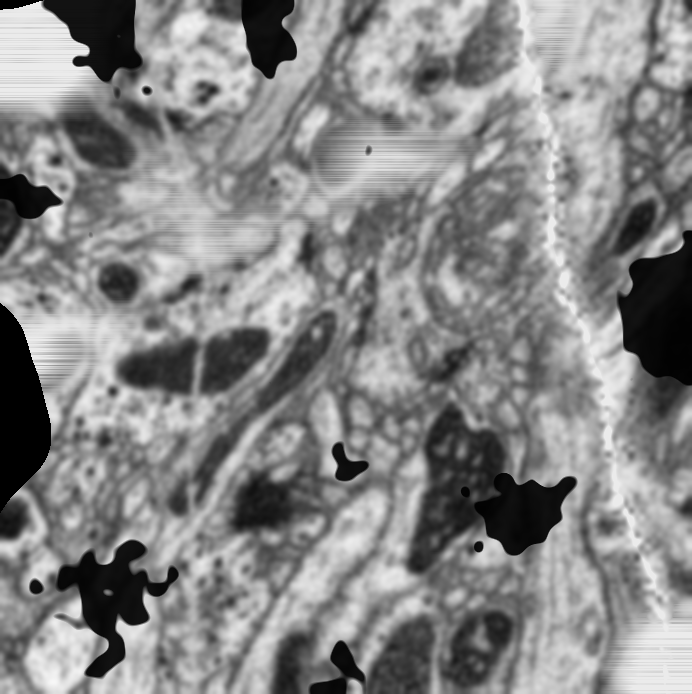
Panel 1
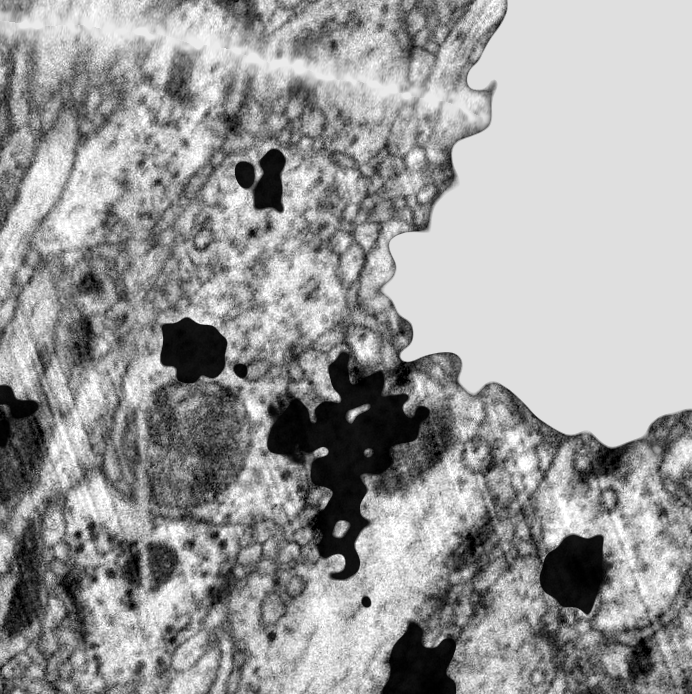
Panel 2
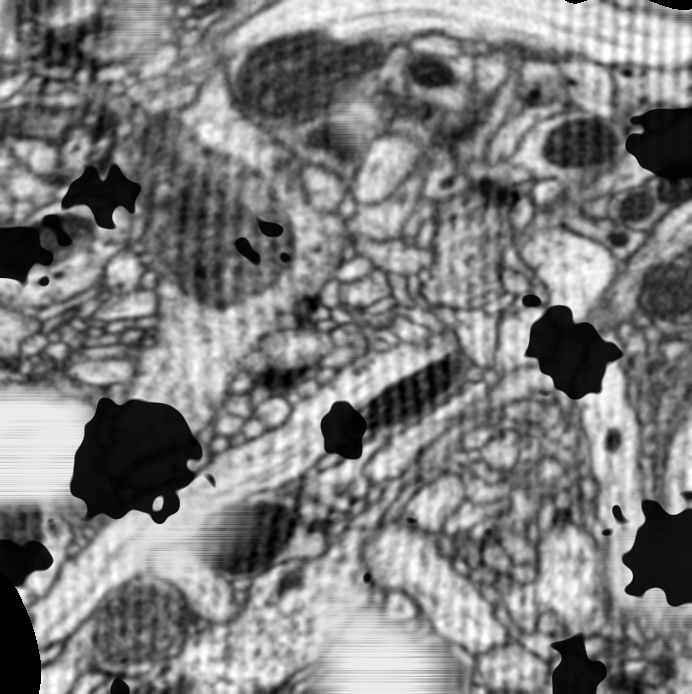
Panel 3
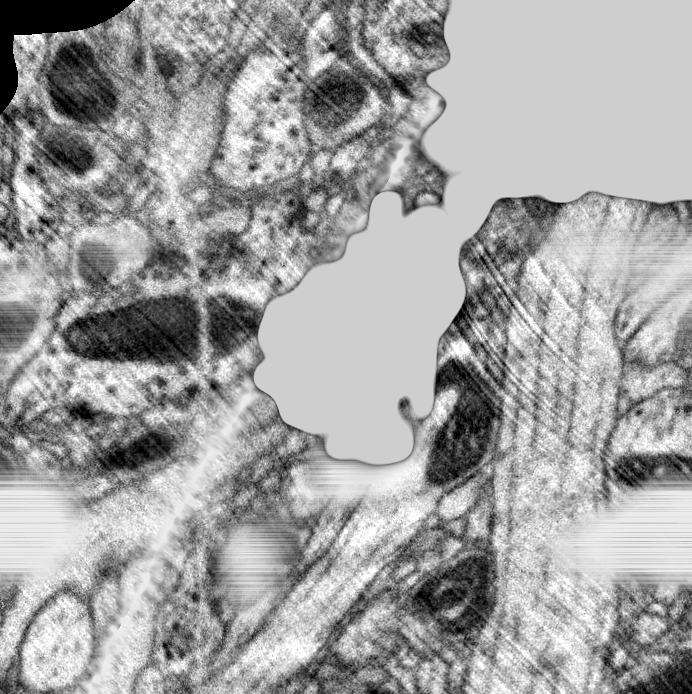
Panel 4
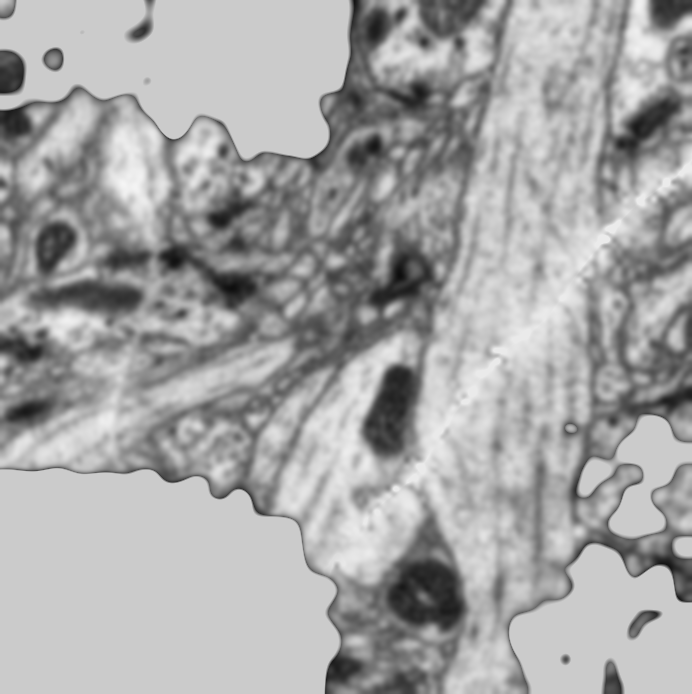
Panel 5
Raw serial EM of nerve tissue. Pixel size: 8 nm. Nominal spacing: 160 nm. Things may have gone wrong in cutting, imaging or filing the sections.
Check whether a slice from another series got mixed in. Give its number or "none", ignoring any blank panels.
3

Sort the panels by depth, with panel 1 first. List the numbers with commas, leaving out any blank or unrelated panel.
1, 4, 5, 2

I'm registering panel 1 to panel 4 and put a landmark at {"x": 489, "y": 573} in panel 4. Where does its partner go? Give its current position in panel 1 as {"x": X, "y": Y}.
{"x": 509, "y": 627}

